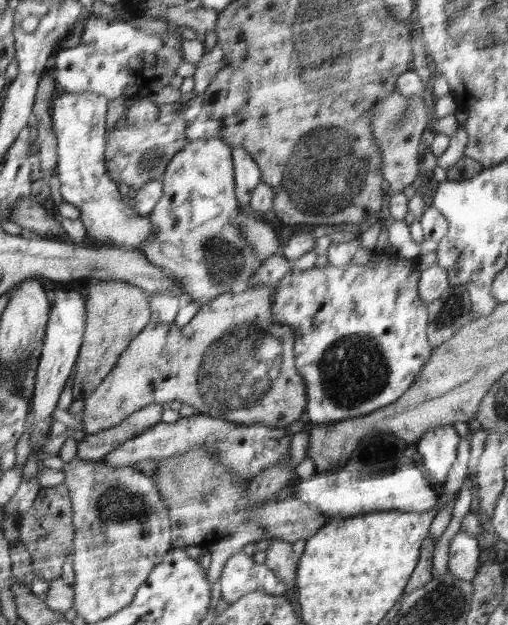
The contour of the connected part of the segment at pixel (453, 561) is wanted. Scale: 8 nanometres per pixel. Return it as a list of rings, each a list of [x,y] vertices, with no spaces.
[[[459,531],[449,544],[448,570],[461,580],[471,581],[481,568],[479,562],[480,545],[476,536]]]

